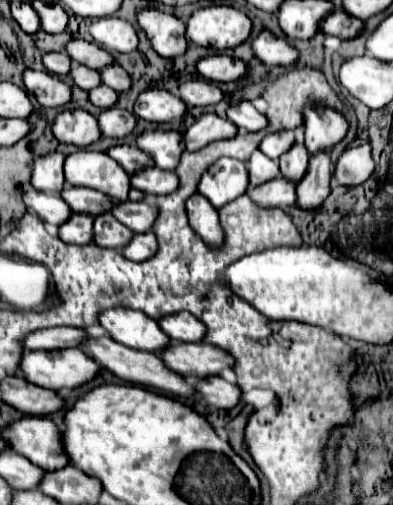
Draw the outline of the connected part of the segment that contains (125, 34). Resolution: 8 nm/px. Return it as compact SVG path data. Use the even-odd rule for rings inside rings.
M100 18L92 24L90 34L96 44L108 52L134 52L138 48L138 34L134 26L120 18Z

